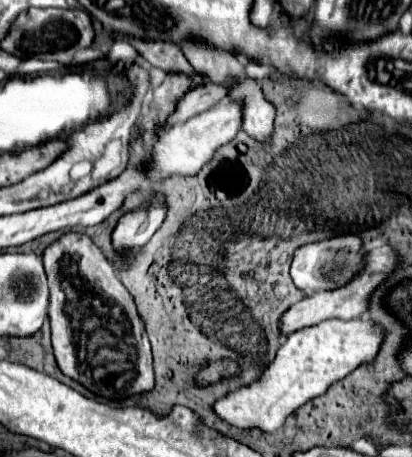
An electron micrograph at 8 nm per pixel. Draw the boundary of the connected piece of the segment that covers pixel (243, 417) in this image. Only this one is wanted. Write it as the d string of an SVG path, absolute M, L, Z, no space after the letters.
M328 320L296 330L280 346L274 362L262 374L262 382L240 388L214 404L216 414L238 428L260 428L274 437L283 429L286 416L304 402L320 396L336 380L342 380L356 366L370 362L382 342L382 330L362 320Z

